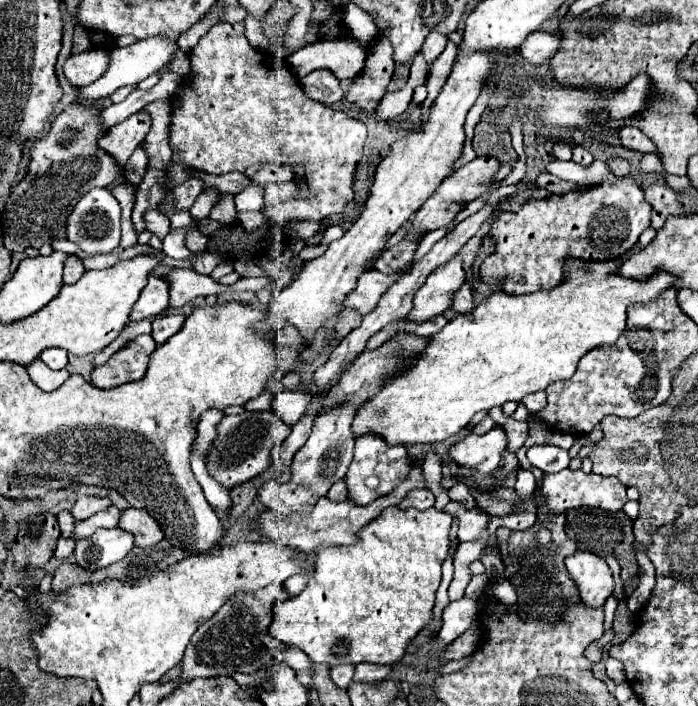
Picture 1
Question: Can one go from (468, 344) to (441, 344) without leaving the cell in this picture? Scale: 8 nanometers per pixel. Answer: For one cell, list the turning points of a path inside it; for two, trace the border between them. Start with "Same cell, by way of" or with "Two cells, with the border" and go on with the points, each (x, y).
Same cell, by way of (455, 344)

